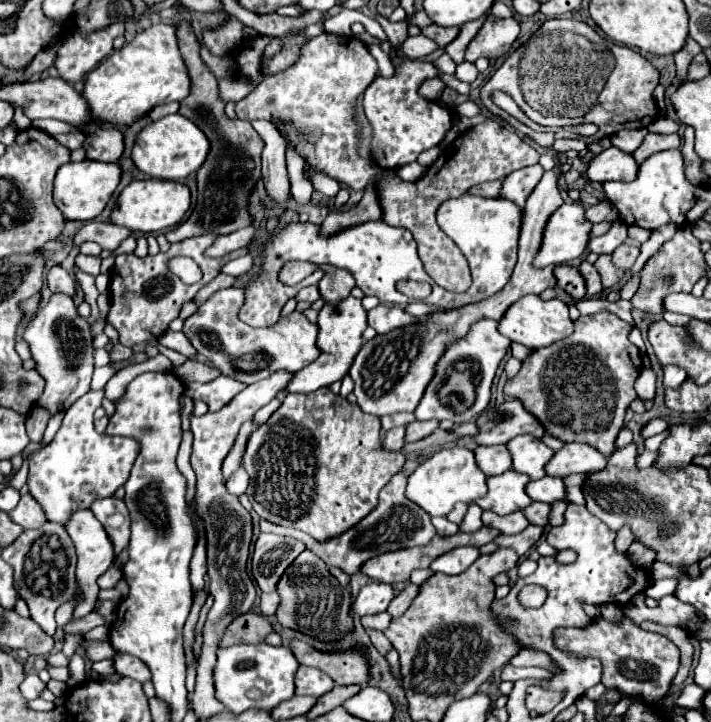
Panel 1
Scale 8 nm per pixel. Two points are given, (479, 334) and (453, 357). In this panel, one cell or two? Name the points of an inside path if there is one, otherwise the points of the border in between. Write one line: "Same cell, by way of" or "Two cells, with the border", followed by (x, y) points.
Same cell, by way of (468, 349)

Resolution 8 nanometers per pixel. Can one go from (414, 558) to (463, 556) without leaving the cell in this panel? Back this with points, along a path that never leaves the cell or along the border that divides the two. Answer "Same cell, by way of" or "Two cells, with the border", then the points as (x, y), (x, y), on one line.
Two cells, with the border (429, 568), (432, 561), (435, 561), (440, 555), (452, 551), (452, 549), (463, 546), (478, 548)

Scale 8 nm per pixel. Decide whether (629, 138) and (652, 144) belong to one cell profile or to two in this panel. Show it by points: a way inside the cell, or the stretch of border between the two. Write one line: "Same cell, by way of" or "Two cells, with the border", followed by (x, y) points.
Two cells, with the border (632, 154), (640, 147), (644, 137), (649, 133)

